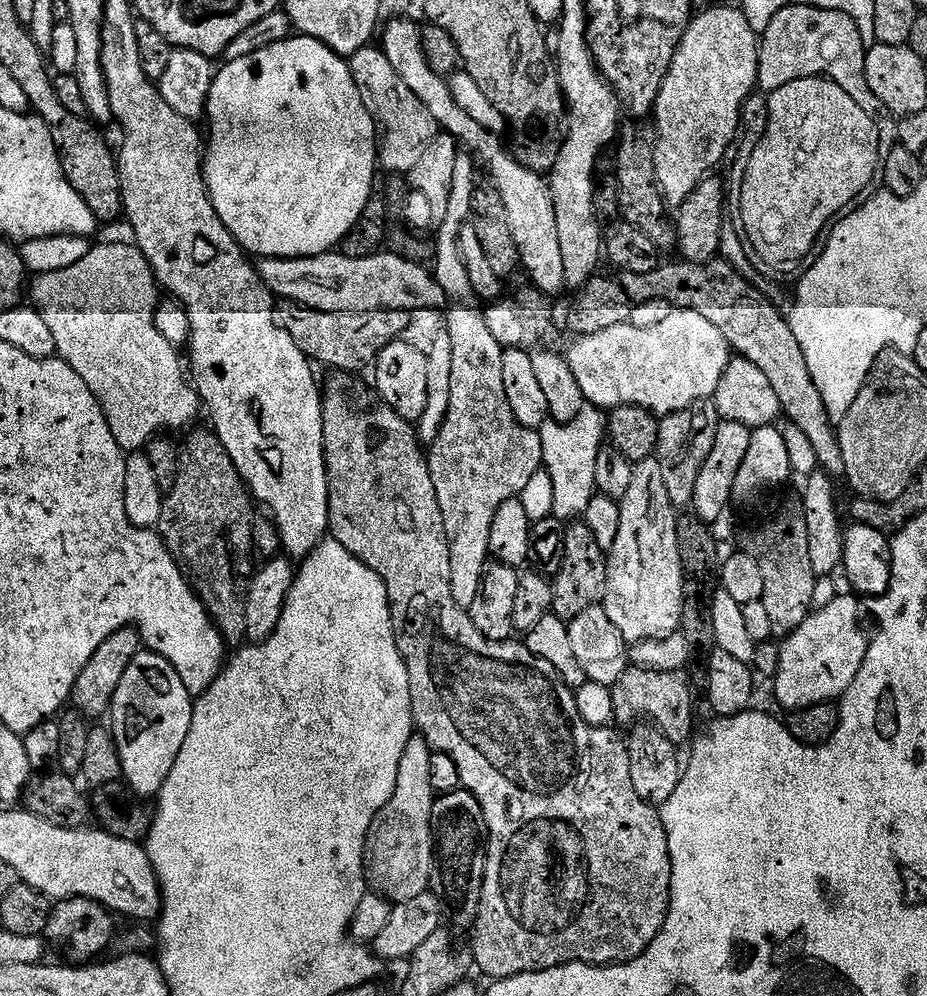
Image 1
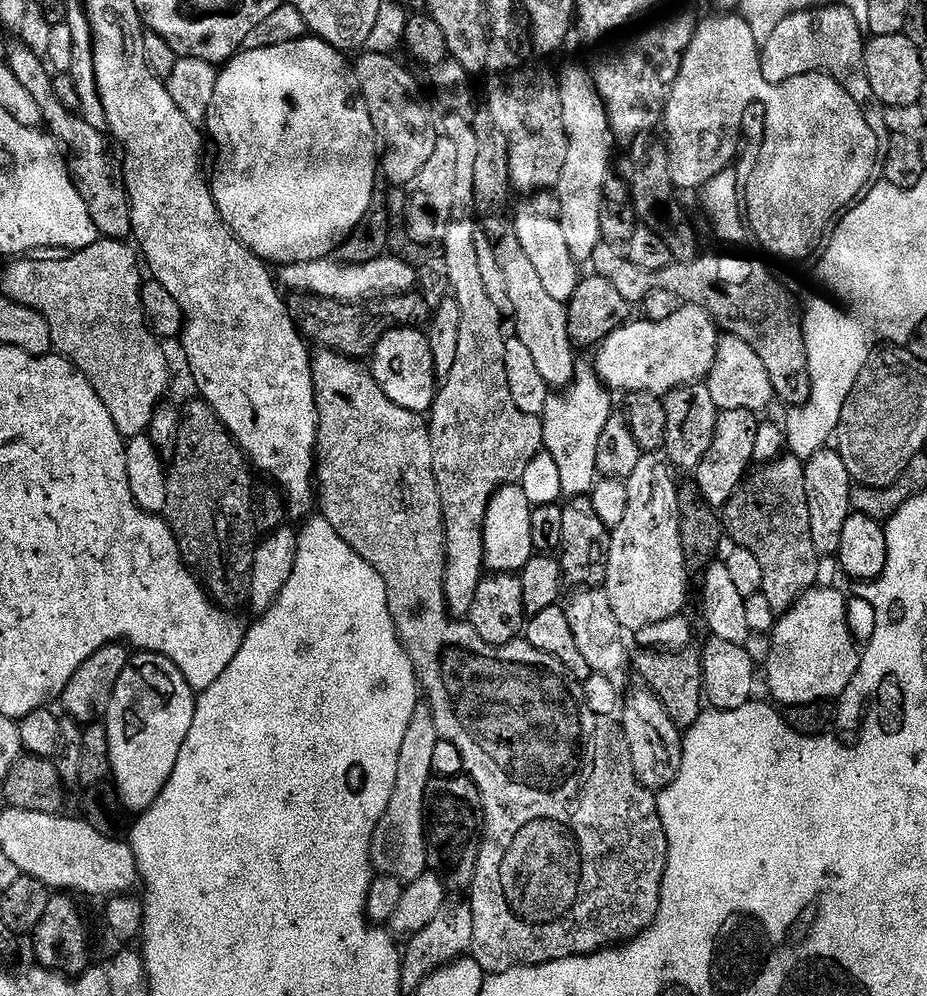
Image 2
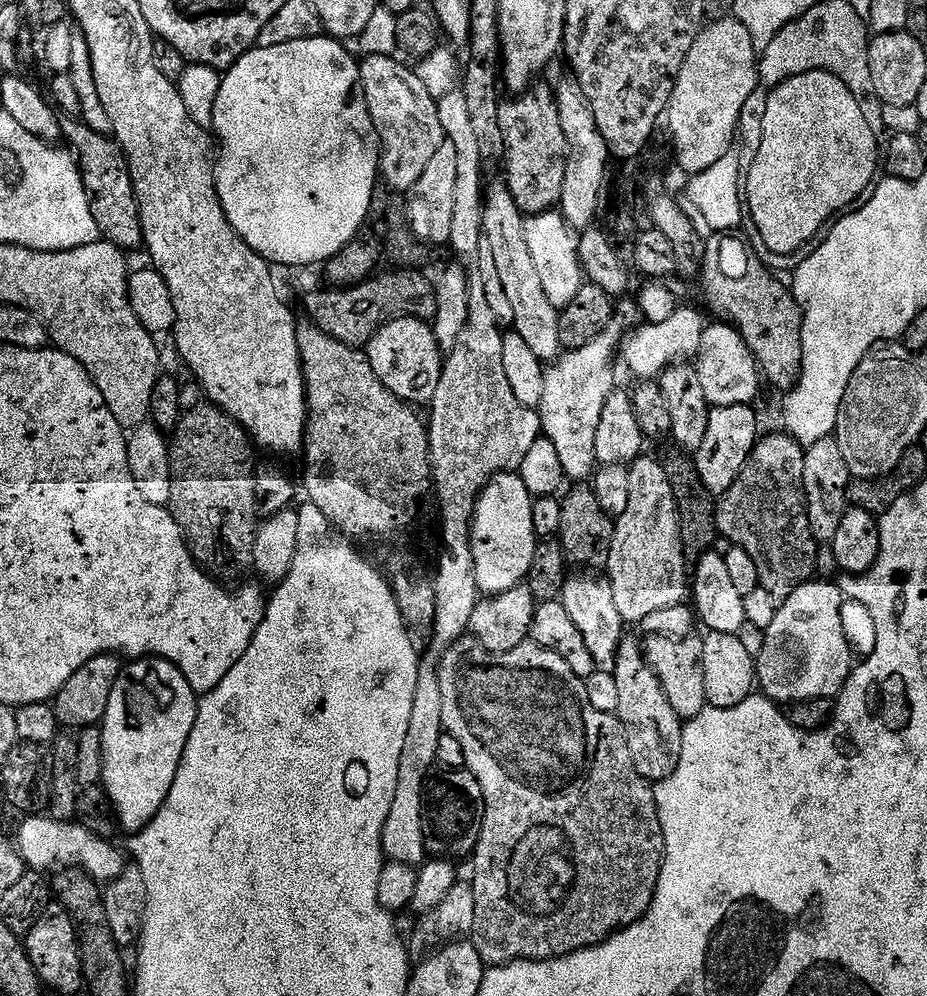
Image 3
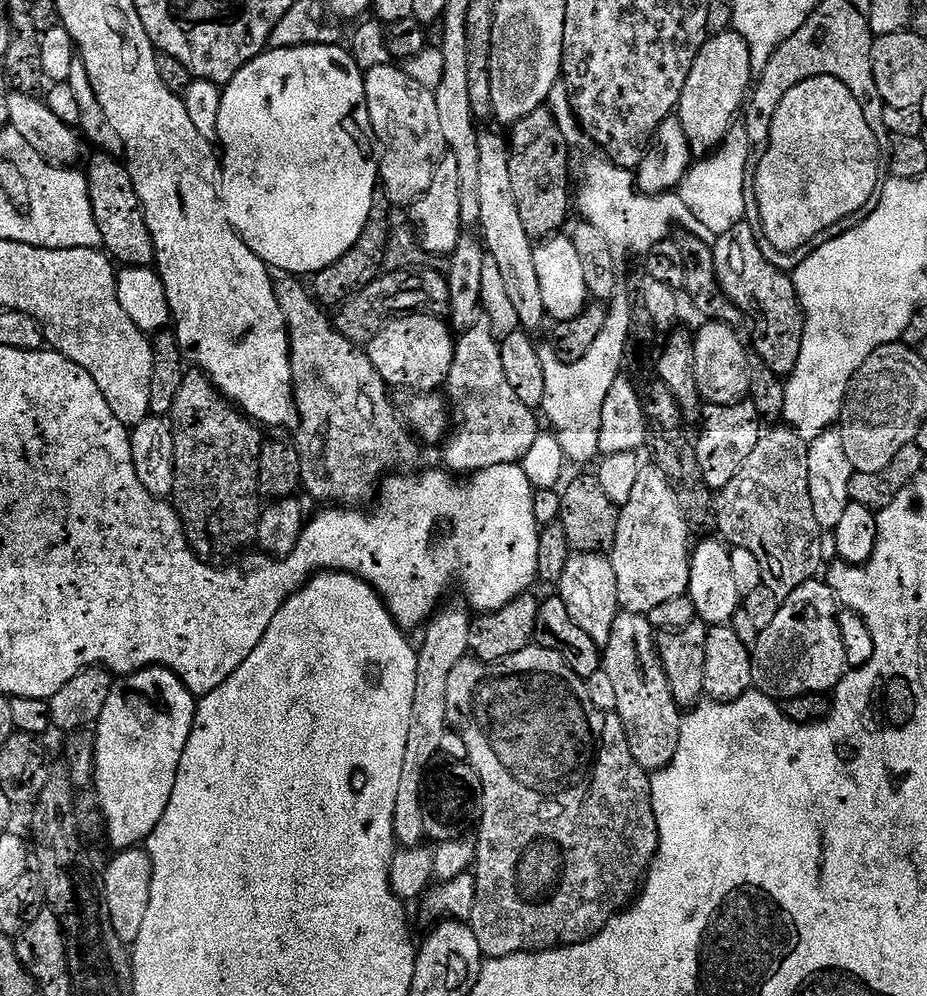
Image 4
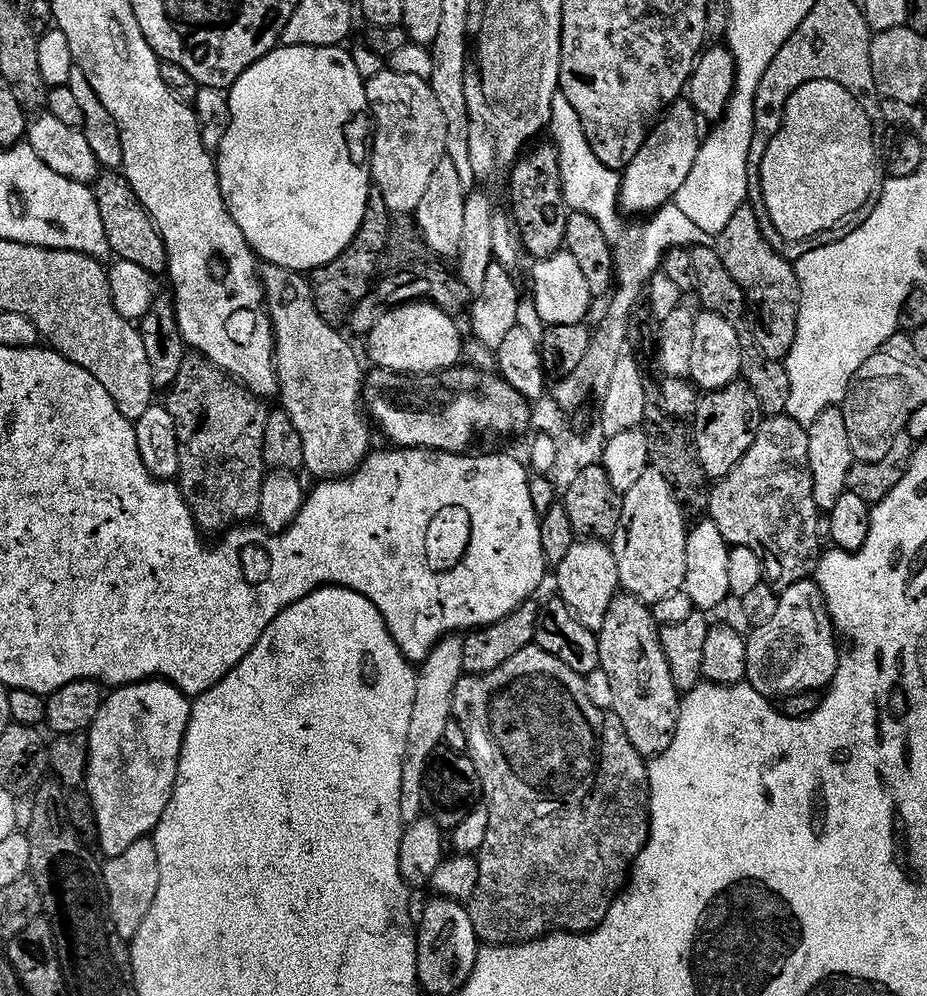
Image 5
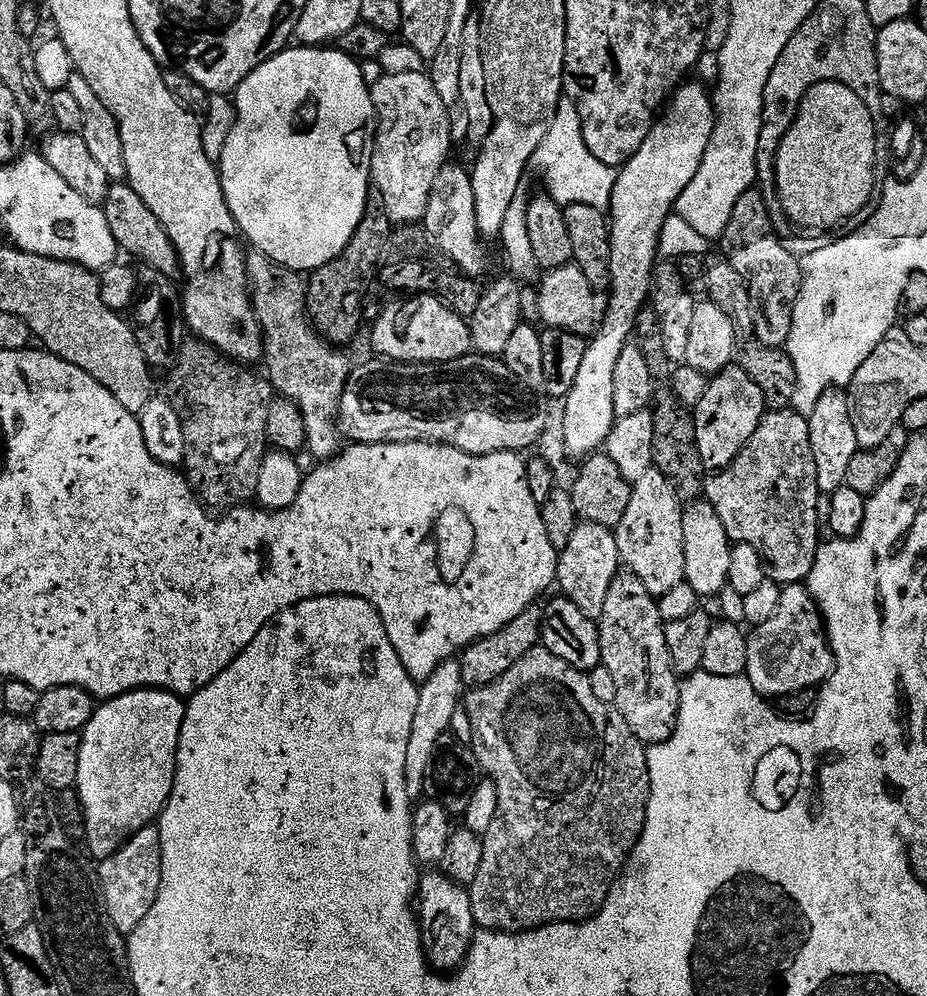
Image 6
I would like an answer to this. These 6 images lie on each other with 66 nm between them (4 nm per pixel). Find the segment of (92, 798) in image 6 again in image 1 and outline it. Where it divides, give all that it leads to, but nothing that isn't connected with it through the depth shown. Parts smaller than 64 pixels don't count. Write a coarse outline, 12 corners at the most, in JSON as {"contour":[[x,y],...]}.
{"contour":[[141,650],[112,699],[123,783],[159,797],[194,697]]}

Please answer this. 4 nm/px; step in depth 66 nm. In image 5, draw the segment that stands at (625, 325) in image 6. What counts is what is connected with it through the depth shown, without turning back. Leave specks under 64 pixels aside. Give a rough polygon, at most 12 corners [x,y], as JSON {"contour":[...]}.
{"contour":[[681,98],[649,131],[620,181],[625,213],[659,212],[702,143]]}

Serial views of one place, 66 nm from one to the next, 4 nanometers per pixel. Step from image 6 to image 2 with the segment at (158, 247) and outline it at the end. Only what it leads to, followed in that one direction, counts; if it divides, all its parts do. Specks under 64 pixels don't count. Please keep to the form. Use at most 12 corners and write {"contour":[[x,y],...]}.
{"contour":[[16,44],[6,63],[42,106],[94,226],[132,236],[121,165],[105,133],[62,106],[53,73]]}

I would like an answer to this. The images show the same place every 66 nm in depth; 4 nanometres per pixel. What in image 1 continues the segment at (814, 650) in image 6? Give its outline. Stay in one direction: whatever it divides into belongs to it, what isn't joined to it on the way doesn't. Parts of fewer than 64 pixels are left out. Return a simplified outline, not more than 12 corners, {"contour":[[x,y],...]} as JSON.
{"contour":[[837,594],[779,641],[789,713],[839,701],[870,636]]}

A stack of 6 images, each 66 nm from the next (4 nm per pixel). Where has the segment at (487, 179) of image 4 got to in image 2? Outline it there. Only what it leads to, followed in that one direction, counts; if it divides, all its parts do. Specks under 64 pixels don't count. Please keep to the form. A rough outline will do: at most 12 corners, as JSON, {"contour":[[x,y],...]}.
{"contour":[[515,234],[495,249],[506,304],[549,389],[578,371],[565,305],[542,287]]}

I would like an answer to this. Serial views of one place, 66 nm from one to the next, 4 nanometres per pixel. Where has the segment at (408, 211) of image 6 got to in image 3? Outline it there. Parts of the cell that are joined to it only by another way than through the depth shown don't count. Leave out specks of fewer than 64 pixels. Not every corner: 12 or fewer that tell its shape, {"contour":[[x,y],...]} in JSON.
{"contour":[[364,56],[379,175],[408,194],[446,137],[438,102],[396,56]]}

